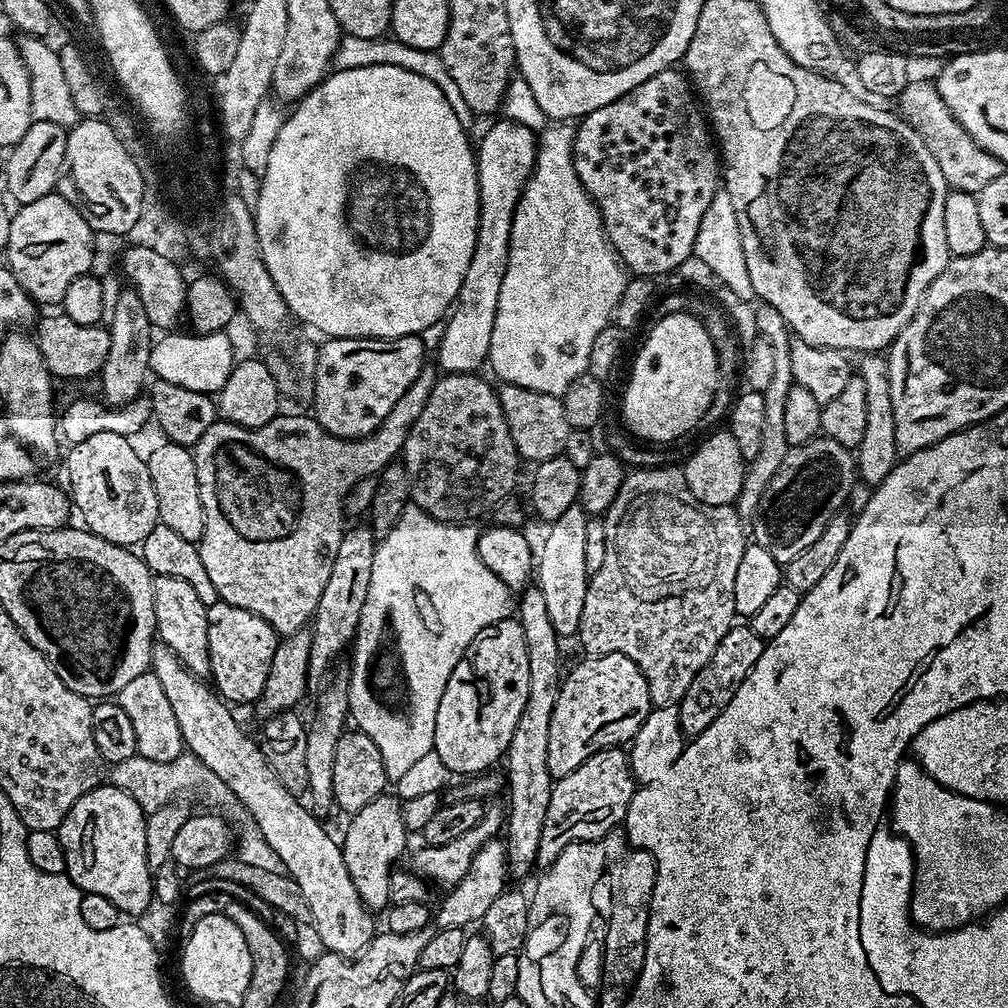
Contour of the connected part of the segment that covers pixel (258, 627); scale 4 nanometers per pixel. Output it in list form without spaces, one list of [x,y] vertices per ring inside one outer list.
[[[223,602],[208,605],[208,657],[210,680],[229,705],[255,705],[266,686],[270,662],[278,643],[275,630],[258,614]]]

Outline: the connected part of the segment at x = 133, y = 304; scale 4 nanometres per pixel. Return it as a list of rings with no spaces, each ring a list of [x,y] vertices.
[[[128,286],[120,291],[118,303],[114,306],[114,318],[107,321],[106,327],[110,334],[110,354],[106,354],[104,367],[98,373],[99,395],[105,405],[119,406],[141,395],[145,391],[144,379],[150,376],[148,363],[154,343],[154,329],[150,318],[146,318],[146,306],[142,306],[142,298],[135,288]]]

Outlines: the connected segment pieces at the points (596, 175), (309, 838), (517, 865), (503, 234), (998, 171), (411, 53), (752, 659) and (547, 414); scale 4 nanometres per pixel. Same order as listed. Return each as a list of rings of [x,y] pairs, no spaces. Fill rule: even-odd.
[[[675,67],[662,70],[646,82],[642,82],[634,90],[630,90],[622,98],[594,110],[590,114],[580,117],[572,134],[572,161],[574,162],[574,174],[578,174],[578,182],[586,190],[586,194],[596,203],[596,209],[600,211],[600,217],[604,223],[604,234],[608,243],[616,252],[616,259],[632,276],[647,276],[657,278],[667,272],[675,273],[682,266],[686,258],[690,258],[696,251],[696,239],[702,226],[702,218],[706,210],[710,210],[710,202],[714,202],[717,192],[722,188],[722,161],[718,151],[718,145],[714,139],[714,133],[710,127],[710,121],[694,91],[694,85],[683,71]]]
[[[157,643],[152,650],[151,672],[156,675],[158,682],[162,682],[162,690],[170,701],[170,707],[174,709],[174,715],[178,718],[178,730],[182,730],[184,747],[191,755],[196,756],[206,767],[212,771],[217,781],[221,780],[234,795],[240,799],[240,804],[249,812],[251,823],[270,842],[270,850],[278,854],[278,858],[284,864],[284,871],[291,876],[294,882],[298,882],[298,890],[302,890],[302,898],[306,898],[306,906],[310,906],[312,921],[316,923],[318,938],[322,938],[325,949],[337,952],[339,956],[355,958],[363,952],[364,947],[370,943],[374,933],[377,931],[373,913],[358,898],[358,890],[354,890],[354,882],[350,878],[350,870],[346,870],[344,861],[344,849],[336,840],[315,820],[307,807],[299,804],[297,793],[286,790],[282,782],[270,770],[266,758],[262,754],[259,743],[251,740],[246,733],[240,729],[236,716],[231,707],[214,691],[211,683],[205,682],[201,677],[195,676],[165,644]]]
[[[532,586],[518,596],[518,619],[526,638],[526,658],[530,658],[530,694],[526,706],[518,717],[518,726],[510,738],[506,753],[508,764],[508,804],[506,803],[506,851],[509,877],[524,876],[537,867],[538,842],[542,838],[542,822],[546,822],[546,809],[554,778],[548,769],[546,754],[550,750],[550,714],[558,702],[562,671],[560,672],[561,637],[557,636],[546,611],[546,597],[539,586]]]
[[[496,128],[490,129],[488,136],[481,138],[480,144],[478,140],[474,155],[480,191],[480,224],[476,227],[476,245],[470,266],[466,266],[466,278],[462,278],[455,305],[440,336],[440,353],[435,363],[444,374],[479,373],[480,367],[485,367],[490,334],[494,334],[494,318],[498,314],[498,294],[502,294],[502,278],[506,278],[512,219],[520,193],[528,184],[536,165],[535,147],[504,148],[504,140]]]
[[[909,79],[908,85],[900,91],[898,97],[898,115],[905,120],[922,142],[926,142],[926,150],[934,154],[934,162],[938,162],[938,170],[942,170],[942,178],[946,178],[949,189],[958,192],[971,192],[979,194],[982,186],[994,182],[1004,171],[1006,166],[994,154],[990,154],[954,118],[954,114],[940,97],[935,83],[929,80]]]
[[[341,35],[340,44],[332,55],[331,67],[335,71],[341,72],[342,70],[358,70],[366,66],[398,66],[402,70],[422,74],[422,78],[434,82],[434,86],[438,86],[438,90],[442,90],[442,98],[446,98],[451,112],[458,118],[458,123],[465,130],[472,128],[474,113],[470,110],[470,106],[466,106],[466,98],[462,98],[454,78],[450,78],[450,70],[446,70],[439,51],[414,50],[414,46],[406,46],[394,38],[354,38],[353,36]]]
[[[744,622],[737,623],[726,634],[726,638],[718,642],[718,650],[714,650],[710,662],[706,662],[706,666],[702,666],[698,674],[694,674],[690,690],[686,690],[686,694],[680,699],[678,722],[685,737],[691,738],[702,734],[702,730],[706,730],[706,726],[710,726],[710,722],[714,722],[714,718],[718,718],[718,714],[722,714],[722,710],[730,706],[730,698],[734,698],[738,686],[742,686],[742,682],[752,672],[752,667],[756,665],[758,658],[762,658],[765,643],[763,638],[754,634],[751,626]]]
[[[505,383],[499,385],[498,395],[502,414],[506,418],[506,426],[510,426],[510,438],[514,438],[516,453],[521,461],[539,462],[563,453],[566,438],[570,438],[572,427],[570,422],[566,422],[566,410],[561,397]]]

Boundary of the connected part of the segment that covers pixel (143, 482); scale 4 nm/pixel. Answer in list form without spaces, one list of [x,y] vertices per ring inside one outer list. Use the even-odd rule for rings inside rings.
[[[102,432],[67,449],[67,487],[75,511],[84,519],[83,527],[106,542],[125,546],[140,545],[160,518],[147,459],[139,456],[132,444],[127,436]]]

